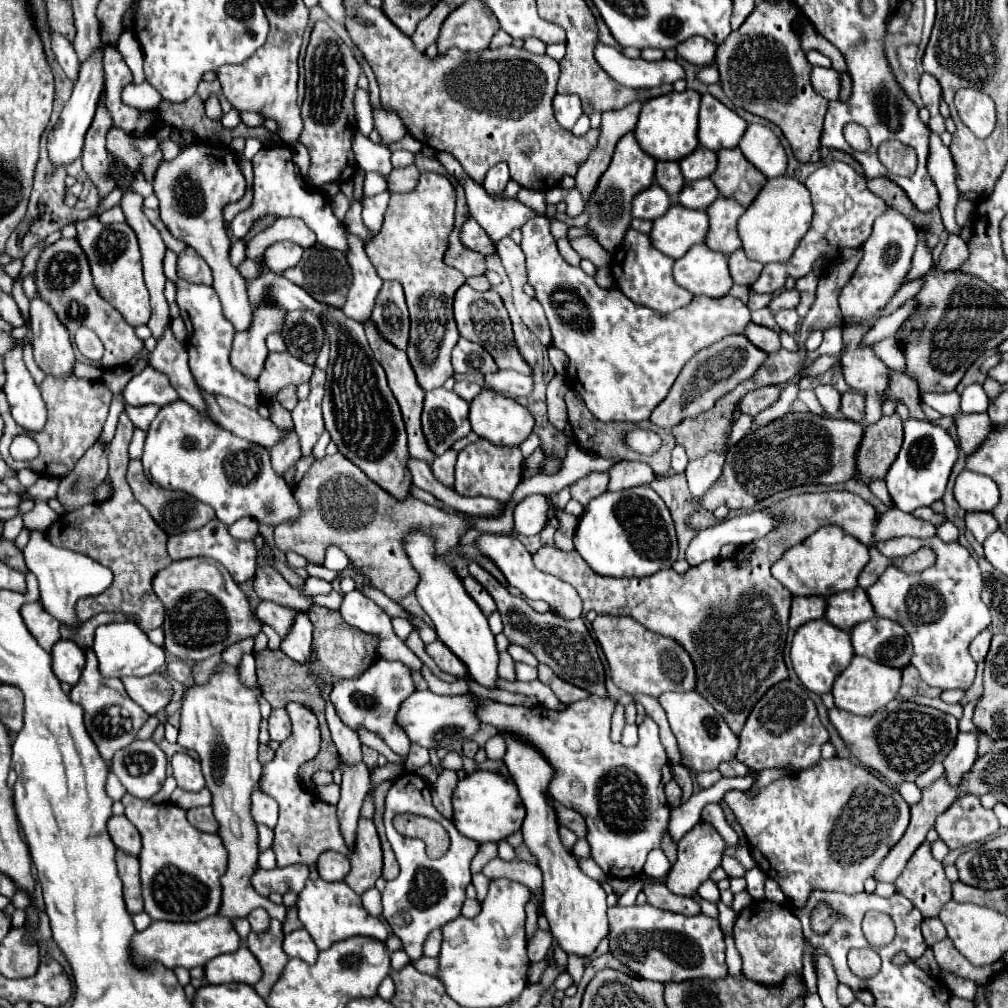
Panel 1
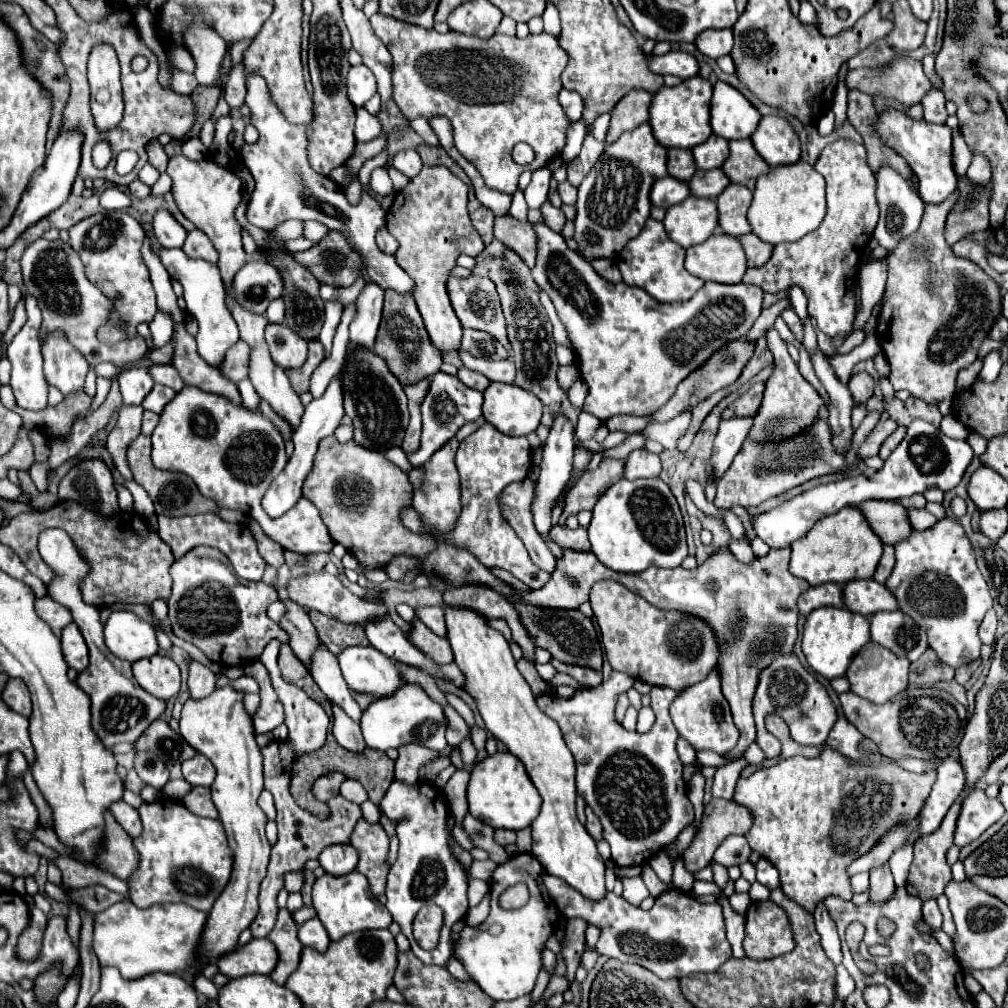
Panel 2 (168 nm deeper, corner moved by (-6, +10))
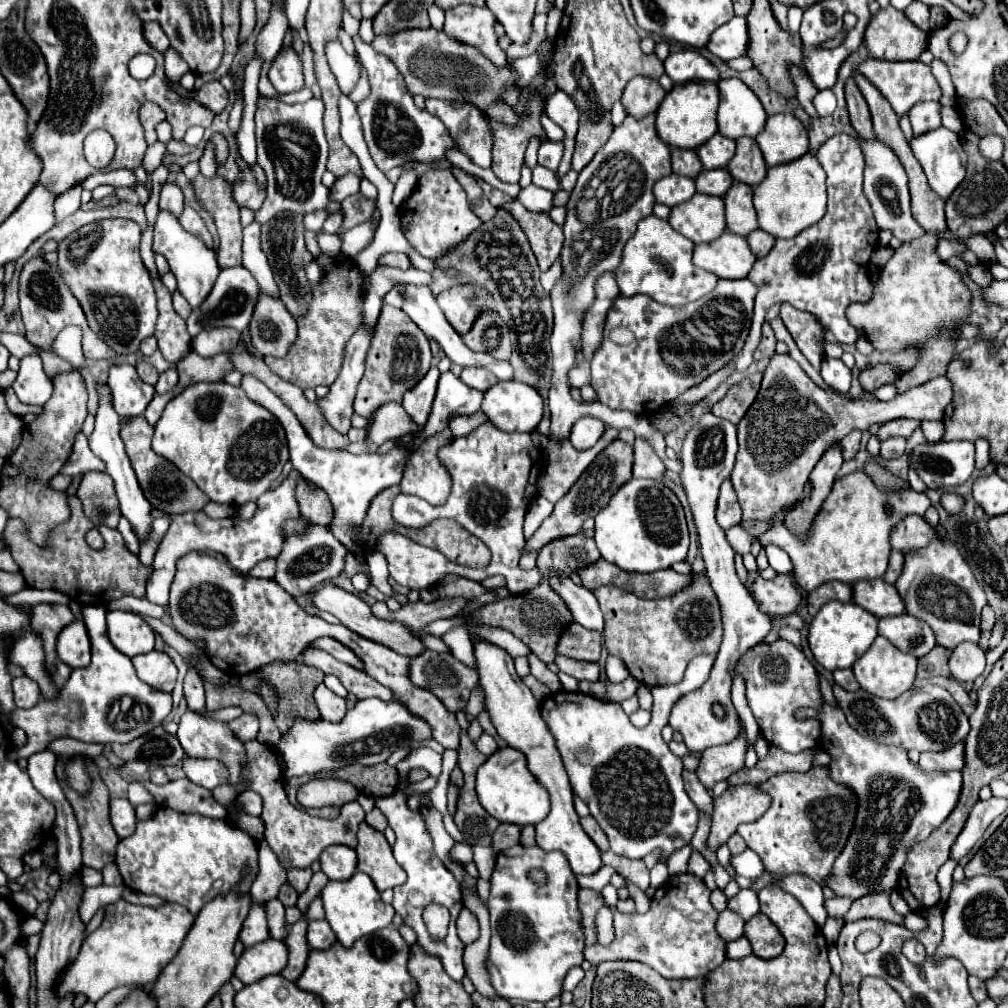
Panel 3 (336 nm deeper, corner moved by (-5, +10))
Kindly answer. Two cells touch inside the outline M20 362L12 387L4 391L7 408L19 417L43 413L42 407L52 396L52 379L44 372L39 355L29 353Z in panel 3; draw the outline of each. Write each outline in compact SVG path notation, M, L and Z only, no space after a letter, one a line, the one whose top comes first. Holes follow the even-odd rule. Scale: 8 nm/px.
M29 353L20 362L12 385L17 399L23 404L43 407L52 396L52 379L44 372L39 355Z
M12 387L7 388L4 391L4 395L7 408L9 408L12 414L18 415L19 417L23 417L30 413L40 414L44 411L44 408L37 405L23 404L23 402L17 399L17 395L15 395L15 391L13 391Z

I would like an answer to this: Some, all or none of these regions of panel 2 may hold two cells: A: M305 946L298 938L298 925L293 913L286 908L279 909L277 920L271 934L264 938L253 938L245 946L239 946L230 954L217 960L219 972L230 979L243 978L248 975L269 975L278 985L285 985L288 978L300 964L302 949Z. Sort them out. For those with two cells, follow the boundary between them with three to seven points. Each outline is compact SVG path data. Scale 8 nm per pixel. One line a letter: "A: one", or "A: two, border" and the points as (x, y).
A: two, border (267, 936), (278, 954), (277, 964), (269, 975)

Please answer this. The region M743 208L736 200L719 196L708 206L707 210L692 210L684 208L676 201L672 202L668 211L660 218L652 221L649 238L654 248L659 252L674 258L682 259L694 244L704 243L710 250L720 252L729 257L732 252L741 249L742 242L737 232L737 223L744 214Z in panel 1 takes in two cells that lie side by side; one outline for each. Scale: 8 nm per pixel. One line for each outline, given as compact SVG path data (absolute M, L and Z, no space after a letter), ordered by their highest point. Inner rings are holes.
M719 196L705 210L709 219L708 233L704 244L710 250L729 257L732 252L741 249L742 242L737 232L737 223L744 214L743 208L736 200Z
M674 201L664 215L652 221L649 238L659 252L679 260L694 244L704 243L708 227L705 211L684 208Z

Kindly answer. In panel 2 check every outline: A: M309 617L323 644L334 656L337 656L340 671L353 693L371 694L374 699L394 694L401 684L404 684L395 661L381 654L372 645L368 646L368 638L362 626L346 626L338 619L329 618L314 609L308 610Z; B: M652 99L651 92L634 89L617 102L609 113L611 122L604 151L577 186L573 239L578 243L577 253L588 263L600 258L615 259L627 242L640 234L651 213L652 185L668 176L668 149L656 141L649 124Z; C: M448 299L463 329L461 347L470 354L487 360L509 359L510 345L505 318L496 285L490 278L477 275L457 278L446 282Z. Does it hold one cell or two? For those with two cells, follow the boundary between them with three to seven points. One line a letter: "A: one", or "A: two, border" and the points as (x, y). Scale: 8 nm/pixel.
A: two, border (367, 646), (350, 645), (344, 647), (337, 655)
B: two, border (648, 122), (643, 121), (631, 130), (625, 130), (613, 141), (605, 145)
C: two, border (463, 329), (470, 328), (487, 331), (509, 350)

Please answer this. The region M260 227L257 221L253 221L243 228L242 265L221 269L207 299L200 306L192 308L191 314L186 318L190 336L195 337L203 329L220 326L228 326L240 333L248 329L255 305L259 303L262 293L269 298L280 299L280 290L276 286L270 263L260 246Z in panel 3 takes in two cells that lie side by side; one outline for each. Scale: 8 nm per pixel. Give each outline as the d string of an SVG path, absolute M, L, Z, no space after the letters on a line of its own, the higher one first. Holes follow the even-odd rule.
M253 221L243 228L242 265L253 274L261 293L269 298L280 299L280 290L276 286L270 263L260 246L260 227L257 221Z
M239 265L221 269L210 294L207 295L207 299L204 299L200 306L192 308L191 314L186 318L188 334L195 337L203 329L220 326L228 326L230 329L239 331L239 333L248 329L255 305L259 303L261 294L259 283L253 274L247 270L247 267Z

